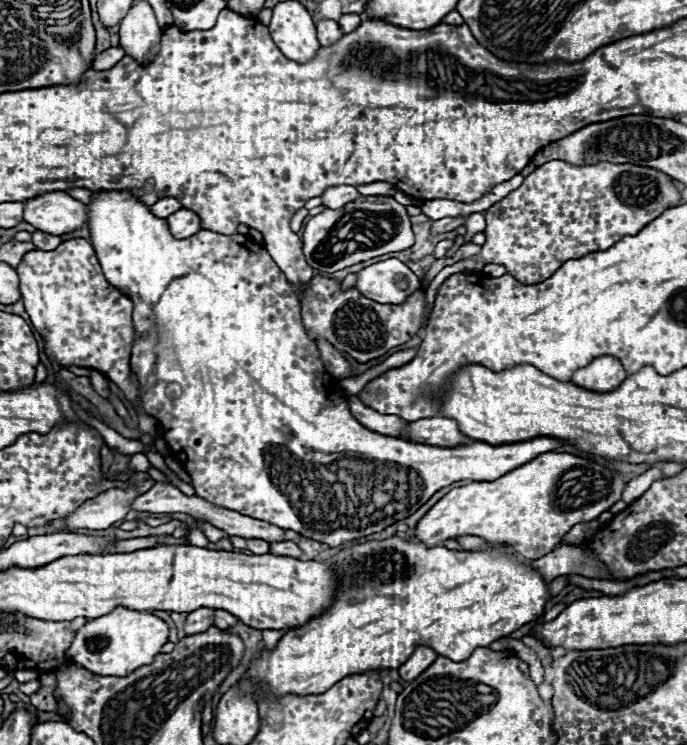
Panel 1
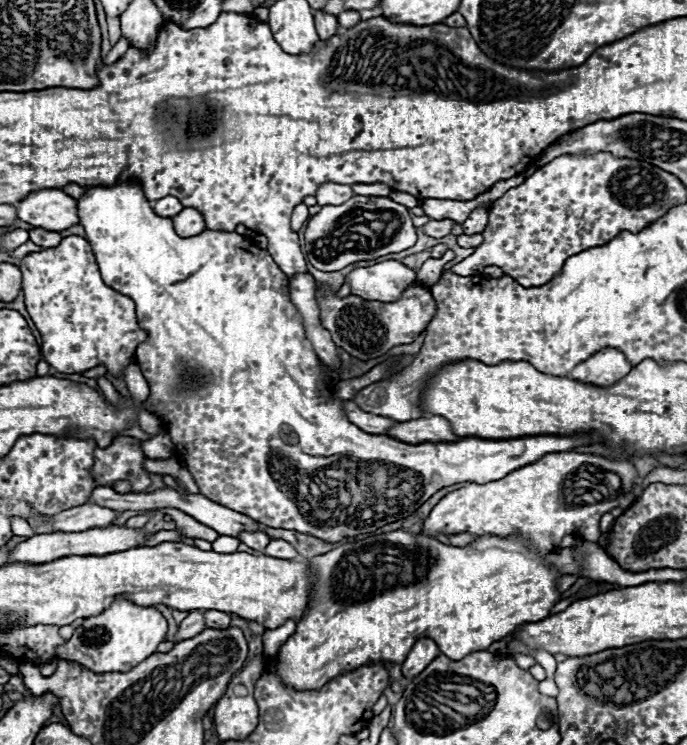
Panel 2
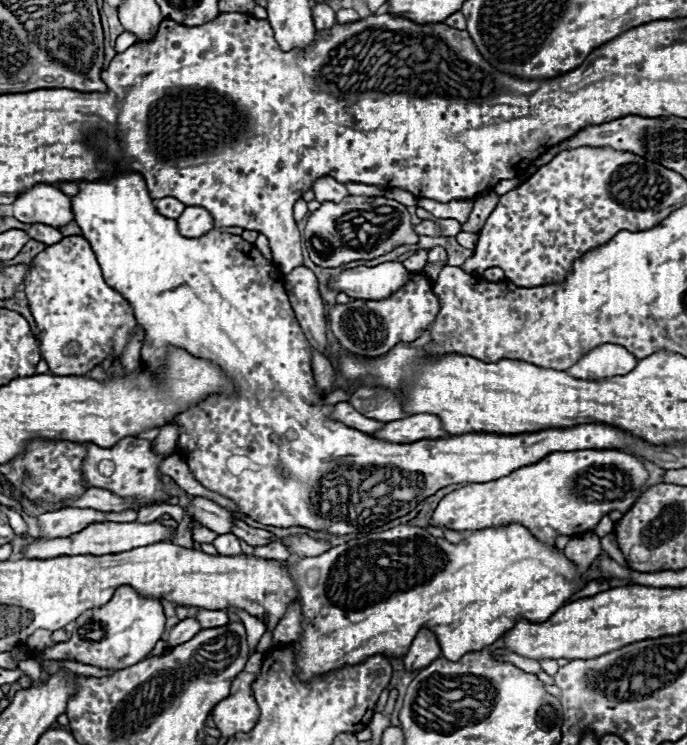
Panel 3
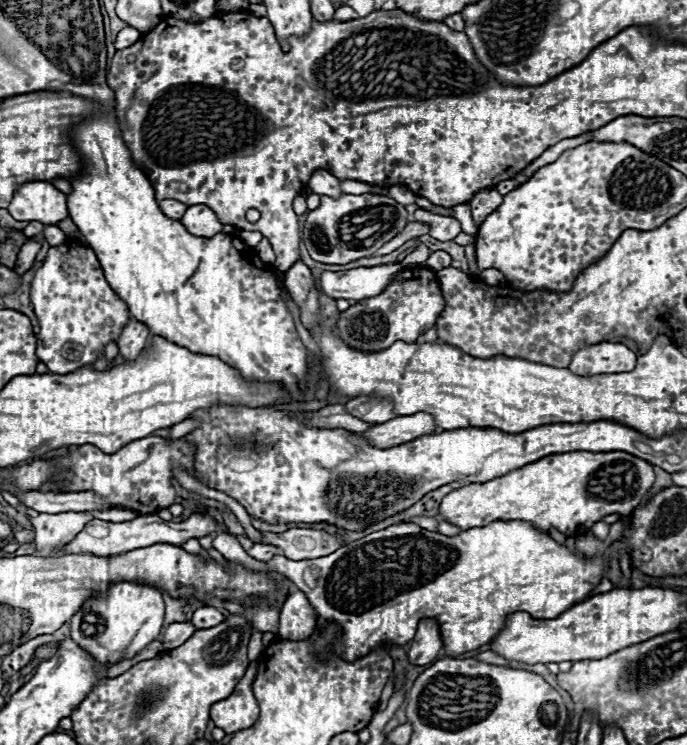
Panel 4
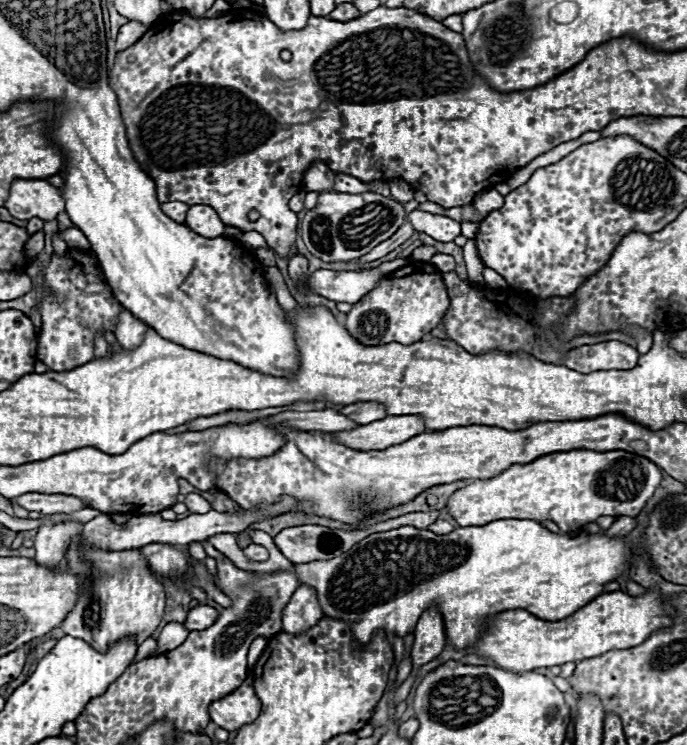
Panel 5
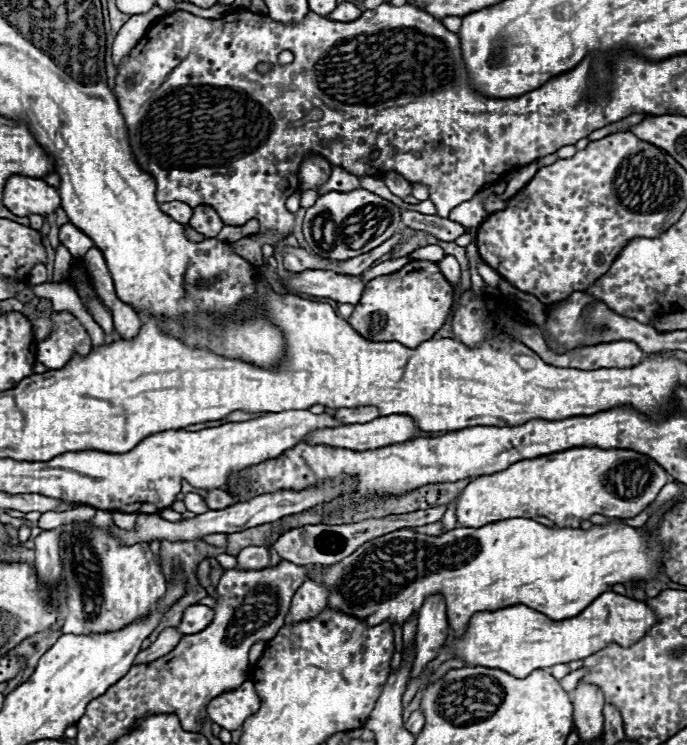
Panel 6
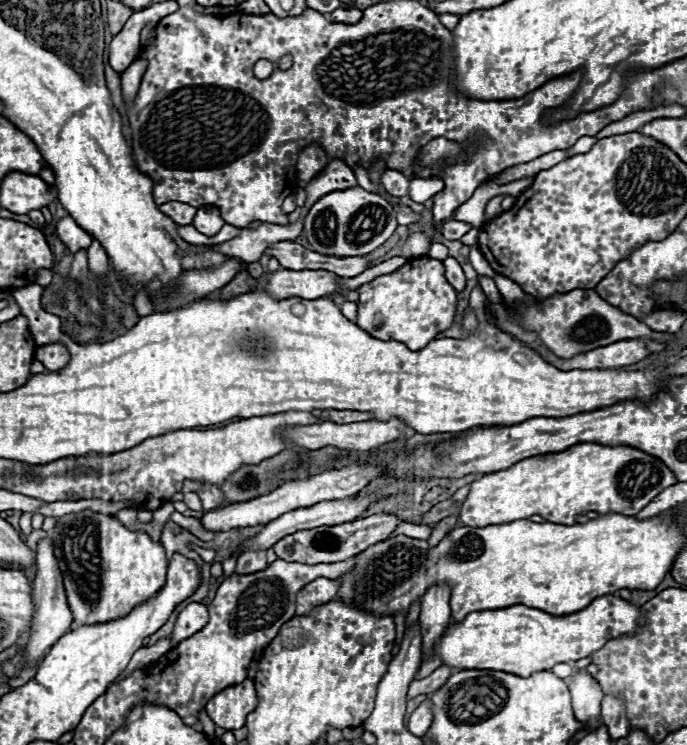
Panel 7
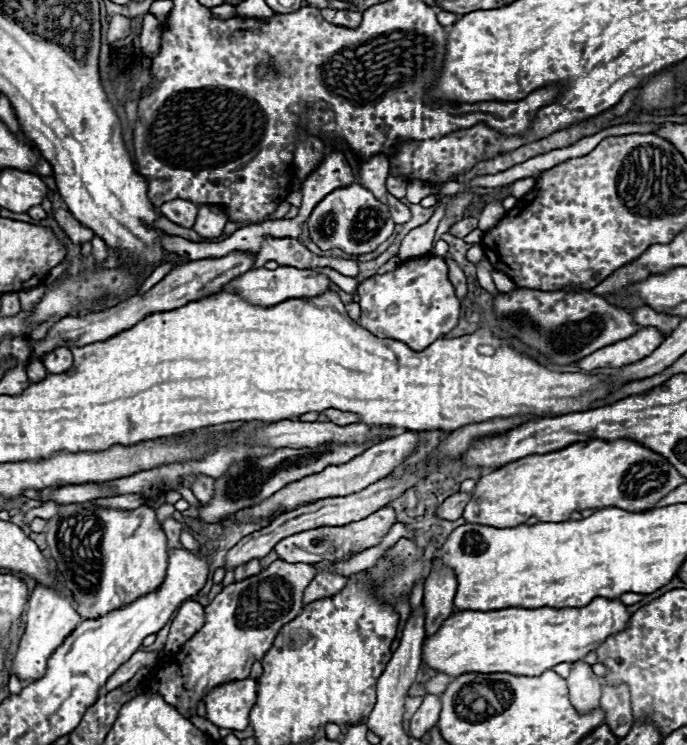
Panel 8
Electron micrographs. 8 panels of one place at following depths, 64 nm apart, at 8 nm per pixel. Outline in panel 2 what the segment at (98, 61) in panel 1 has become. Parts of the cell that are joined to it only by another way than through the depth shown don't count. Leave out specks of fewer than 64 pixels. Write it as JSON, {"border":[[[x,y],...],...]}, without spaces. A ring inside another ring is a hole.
{"border":[[[120,38],[120,40],[118,40],[118,44],[116,44],[116,46],[114,46],[114,48],[112,48],[110,52],[108,52],[108,56],[106,56],[106,58],[104,58],[102,62],[104,62],[106,66],[110,66],[110,64],[114,64],[114,62],[116,62],[116,60],[118,60],[118,58],[120,58],[120,56],[122,56],[122,54],[124,54],[124,52],[128,50],[128,48],[130,48],[130,44],[128,44],[128,40],[124,40],[124,38]]]}

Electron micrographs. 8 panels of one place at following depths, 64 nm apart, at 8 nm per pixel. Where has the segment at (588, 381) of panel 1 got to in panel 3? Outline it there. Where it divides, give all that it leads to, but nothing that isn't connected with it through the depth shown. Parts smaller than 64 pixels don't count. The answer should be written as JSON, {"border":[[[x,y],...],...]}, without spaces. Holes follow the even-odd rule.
{"border":[[[602,344],[582,356],[570,370],[570,376],[580,380],[604,380],[612,376],[624,376],[636,366],[636,358],[618,344]]]}

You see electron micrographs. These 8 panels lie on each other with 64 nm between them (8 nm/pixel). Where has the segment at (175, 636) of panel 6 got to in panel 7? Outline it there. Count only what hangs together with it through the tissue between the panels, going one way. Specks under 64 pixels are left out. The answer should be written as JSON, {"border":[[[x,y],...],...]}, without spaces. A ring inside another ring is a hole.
{"border":[[[166,636],[166,638],[162,638],[162,640],[158,640],[154,646],[146,646],[146,648],[140,648],[134,656],[132,656],[132,660],[130,660],[130,664],[128,664],[128,668],[116,678],[116,680],[122,680],[124,676],[128,676],[128,672],[132,672],[132,670],[136,670],[136,668],[146,668],[148,664],[152,664],[152,662],[156,662],[158,658],[162,658],[166,652],[170,652],[172,650],[172,642],[170,642],[170,636]]]}

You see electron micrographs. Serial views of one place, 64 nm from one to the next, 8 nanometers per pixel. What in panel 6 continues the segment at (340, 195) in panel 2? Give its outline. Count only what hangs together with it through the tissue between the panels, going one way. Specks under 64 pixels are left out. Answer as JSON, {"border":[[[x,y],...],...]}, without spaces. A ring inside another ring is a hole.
{"border":[[[308,156],[300,166],[300,190],[314,190],[328,182],[332,166],[322,156]]]}

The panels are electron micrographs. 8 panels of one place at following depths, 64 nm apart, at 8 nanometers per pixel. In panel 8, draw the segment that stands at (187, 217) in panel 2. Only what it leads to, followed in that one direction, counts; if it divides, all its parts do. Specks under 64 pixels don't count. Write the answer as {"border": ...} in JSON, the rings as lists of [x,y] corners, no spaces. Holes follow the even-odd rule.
{"border":[[[204,204],[204,206],[200,206],[194,230],[202,238],[218,238],[222,234],[224,226],[226,226],[224,208],[220,208],[216,204]]]}

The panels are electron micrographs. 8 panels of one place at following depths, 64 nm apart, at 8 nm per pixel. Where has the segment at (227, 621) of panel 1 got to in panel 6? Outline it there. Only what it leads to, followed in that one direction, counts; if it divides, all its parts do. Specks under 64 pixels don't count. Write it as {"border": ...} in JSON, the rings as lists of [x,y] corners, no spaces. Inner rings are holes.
{"border":[[[194,604],[190,608],[186,608],[184,612],[184,618],[180,622],[180,632],[184,634],[196,634],[200,630],[204,630],[214,618],[214,610],[208,608],[208,606],[202,606],[202,604]]]}

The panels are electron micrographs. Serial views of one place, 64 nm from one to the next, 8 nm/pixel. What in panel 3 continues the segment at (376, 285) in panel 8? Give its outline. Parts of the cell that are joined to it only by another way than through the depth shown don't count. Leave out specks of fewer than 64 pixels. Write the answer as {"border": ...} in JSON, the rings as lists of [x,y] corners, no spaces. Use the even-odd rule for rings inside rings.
{"border":[[[412,274],[408,284],[388,300],[352,300],[348,304],[330,306],[328,322],[334,338],[344,350],[362,358],[376,358],[400,342],[414,342],[430,328],[438,310],[440,302],[432,292],[432,282],[422,274]]]}

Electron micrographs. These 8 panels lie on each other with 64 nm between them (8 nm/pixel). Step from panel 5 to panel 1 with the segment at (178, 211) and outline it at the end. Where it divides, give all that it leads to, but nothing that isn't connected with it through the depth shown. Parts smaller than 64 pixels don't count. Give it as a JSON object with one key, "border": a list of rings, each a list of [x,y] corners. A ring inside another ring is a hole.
{"border":[[[160,198],[154,206],[150,206],[150,212],[158,218],[168,218],[170,214],[178,212],[182,208],[182,204],[176,198]]]}

